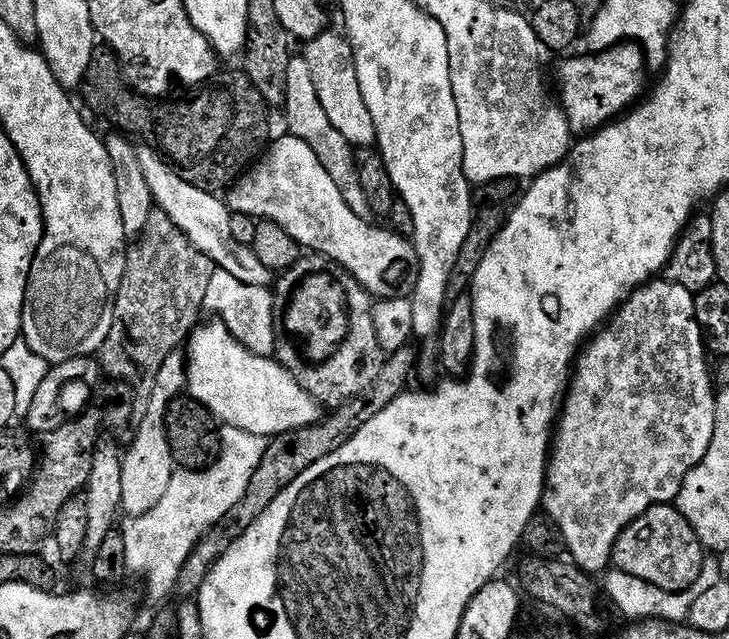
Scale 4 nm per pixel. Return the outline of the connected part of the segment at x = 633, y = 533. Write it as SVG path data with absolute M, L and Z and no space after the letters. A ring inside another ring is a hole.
M657 502L630 521L612 548L612 564L617 569L642 579L655 589L659 584L684 584L684 580L696 572L696 560L706 560L706 556L696 556L700 540L684 515L679 508L668 504Z

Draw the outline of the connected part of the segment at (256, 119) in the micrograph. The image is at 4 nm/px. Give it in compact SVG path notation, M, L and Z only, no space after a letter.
M96 54L93 57L89 64L87 79L82 85L82 93L84 92L84 100L88 103L89 110L105 116L114 127L121 128L121 130L116 130L127 134L133 141L141 140L138 142L143 147L156 152L179 178L203 190L219 190L218 188L224 187L227 189L237 179L241 171L239 168L248 159L251 161L257 155L256 143L264 136L266 105L260 98L259 90L249 82L247 76L237 74L229 80L217 79L193 91L196 93L186 97L185 100L164 100L168 98L142 96L139 92L129 88L116 58L110 54L107 55Z

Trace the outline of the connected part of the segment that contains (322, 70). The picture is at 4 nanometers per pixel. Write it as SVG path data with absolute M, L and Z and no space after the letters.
M326 30L321 36L307 41L303 48L304 61L310 66L310 78L314 78L314 90L318 90L318 102L322 102L322 110L326 110L334 130L338 130L338 134L356 148L373 147L376 144L374 120L370 118L370 110L366 110L366 98L362 98L362 90L358 86L352 48L347 39Z

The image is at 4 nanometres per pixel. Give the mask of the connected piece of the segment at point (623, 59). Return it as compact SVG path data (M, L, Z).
M620 42L610 48L601 56L576 56L560 68L559 99L573 129L595 129L599 112L627 109L628 100L634 99L644 88L646 61L643 47L639 52L632 52L632 42Z

